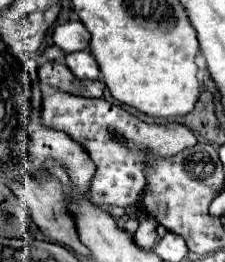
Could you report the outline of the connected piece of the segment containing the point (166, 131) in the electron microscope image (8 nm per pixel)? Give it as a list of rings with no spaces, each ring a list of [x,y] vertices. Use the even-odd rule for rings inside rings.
[[[56,91],[42,101],[42,123],[46,127],[66,131],[76,139],[92,161],[96,163],[96,175],[90,187],[90,199],[98,205],[118,205],[132,207],[142,201],[146,191],[146,153],[154,157],[172,157],[186,147],[196,145],[196,135],[180,123],[146,123],[126,109],[108,103],[106,99],[76,97]],[[120,135],[120,139],[116,139]]]

